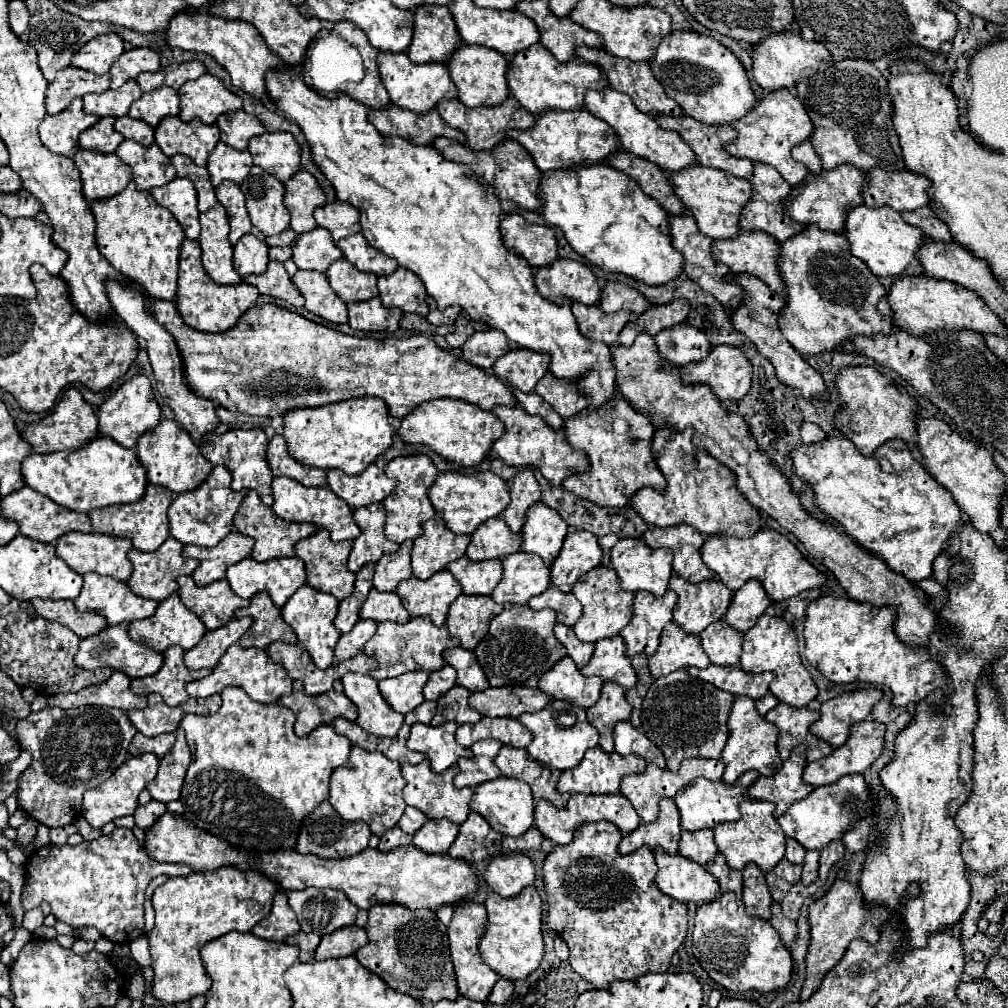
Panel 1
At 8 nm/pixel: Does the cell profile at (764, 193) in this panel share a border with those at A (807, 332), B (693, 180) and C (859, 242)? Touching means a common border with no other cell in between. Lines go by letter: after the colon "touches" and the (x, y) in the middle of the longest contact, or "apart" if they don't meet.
A: touches (793, 235)
B: touches (747, 203)
C: apart

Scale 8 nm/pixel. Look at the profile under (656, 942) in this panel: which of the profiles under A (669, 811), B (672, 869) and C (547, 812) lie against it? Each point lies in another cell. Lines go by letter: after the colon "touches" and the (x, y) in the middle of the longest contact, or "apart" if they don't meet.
A: touches (631, 851)
B: touches (658, 886)
C: touches (588, 822)

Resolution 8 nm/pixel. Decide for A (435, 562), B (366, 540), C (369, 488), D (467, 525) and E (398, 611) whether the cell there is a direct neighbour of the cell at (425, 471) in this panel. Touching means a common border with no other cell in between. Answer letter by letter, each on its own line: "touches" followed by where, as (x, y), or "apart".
A: touches (422, 528)
B: touches (384, 526)
C: touches (392, 479)
D: touches (428, 496)
E: apart

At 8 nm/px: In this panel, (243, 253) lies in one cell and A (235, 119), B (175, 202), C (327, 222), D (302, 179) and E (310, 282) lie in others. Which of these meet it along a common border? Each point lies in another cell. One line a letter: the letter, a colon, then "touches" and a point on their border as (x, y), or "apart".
A: apart
B: apart
C: apart
D: apart
E: apart

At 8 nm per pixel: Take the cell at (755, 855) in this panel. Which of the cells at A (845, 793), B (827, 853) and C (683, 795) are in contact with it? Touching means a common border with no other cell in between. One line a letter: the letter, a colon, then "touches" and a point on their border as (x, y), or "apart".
A: touches (780, 827)
B: apart
C: touches (734, 820)

